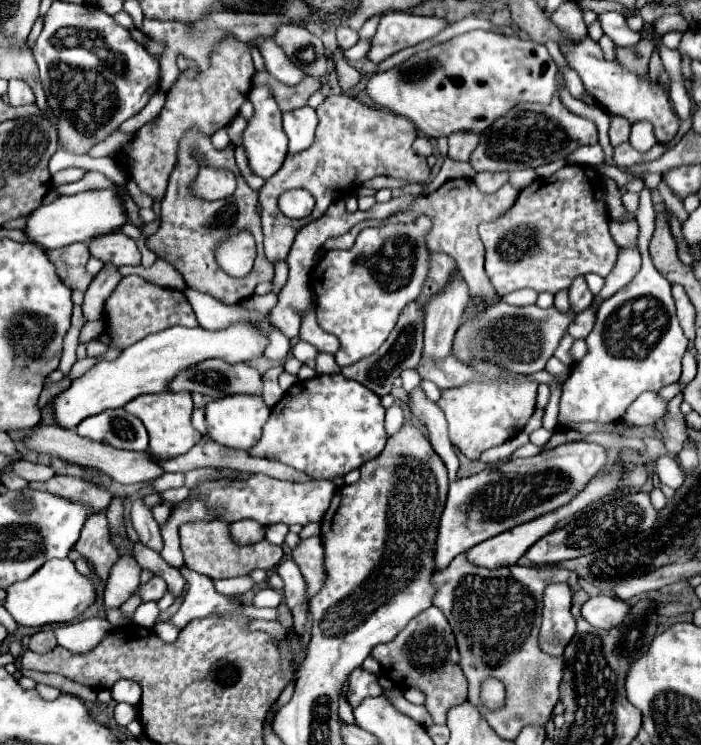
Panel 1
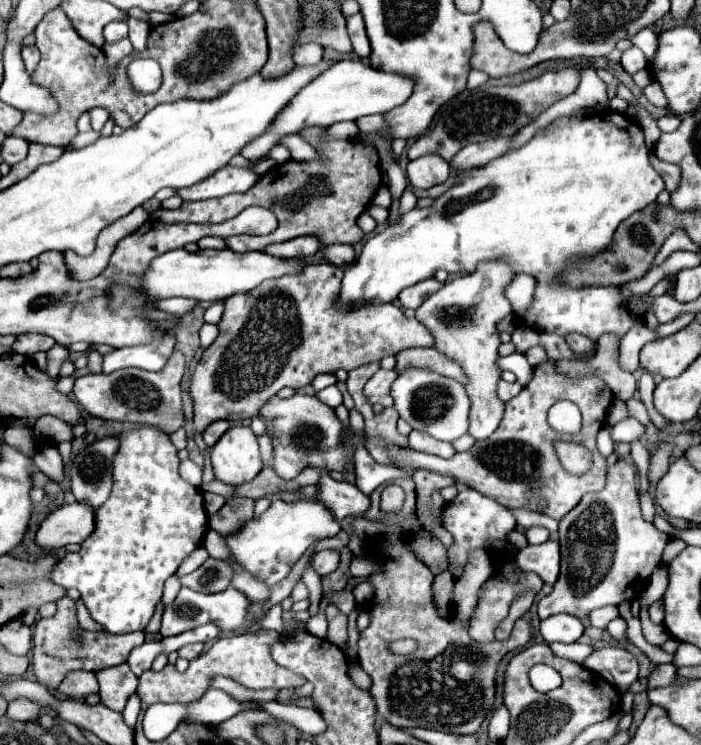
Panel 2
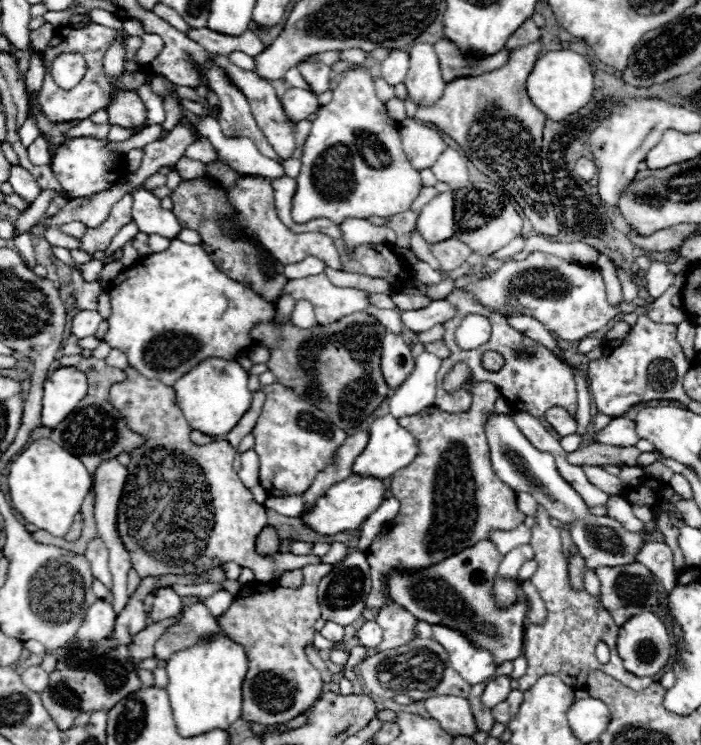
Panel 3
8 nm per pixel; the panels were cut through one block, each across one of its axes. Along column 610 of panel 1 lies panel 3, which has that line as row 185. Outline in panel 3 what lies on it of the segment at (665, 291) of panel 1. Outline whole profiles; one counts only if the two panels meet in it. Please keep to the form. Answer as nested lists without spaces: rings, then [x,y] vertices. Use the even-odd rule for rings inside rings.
[[[366,66],[348,70],[336,90],[332,92],[330,104],[322,106],[316,120],[312,122],[310,134],[304,142],[302,168],[296,178],[296,194],[292,198],[292,220],[310,222],[312,218],[328,218],[342,224],[344,218],[390,218],[400,212],[410,210],[410,204],[422,190],[420,174],[414,172],[408,158],[402,152],[402,142],[398,134],[398,122],[388,118],[384,102],[378,100],[372,74]]]

